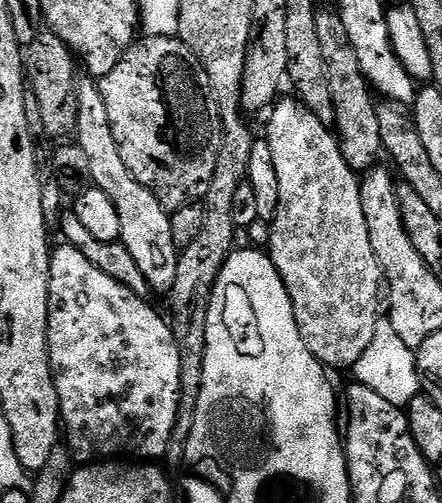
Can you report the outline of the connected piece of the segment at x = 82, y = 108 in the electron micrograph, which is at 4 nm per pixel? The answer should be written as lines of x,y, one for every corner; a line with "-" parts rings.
81,82
77,86
76,112
78,121
76,122
75,138
78,140
80,148
86,152
86,158
90,160
92,183
98,189
102,189
102,193
106,193
106,197
110,197
110,201
114,201
114,209
118,209
118,222
122,225
119,242
124,244
130,257
134,257
138,269
142,269
142,277
146,277
149,288
153,292
171,292
174,285
174,273
178,273
180,251
174,245
174,233
170,233
170,221
172,220
170,212
160,204
158,197
154,197
154,193
150,189
146,189
146,185
139,183
134,177
134,173
130,173
130,169
126,169
126,161
122,161
122,153
118,153
118,145
114,141
110,117
106,113
106,101
102,101
102,93
95,82

